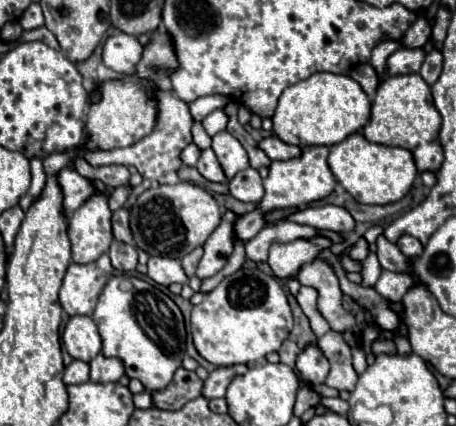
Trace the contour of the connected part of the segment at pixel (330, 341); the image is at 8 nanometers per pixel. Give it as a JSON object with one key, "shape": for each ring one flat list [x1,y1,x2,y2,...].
{"shape":[[330,330,322,338,318,338,318,348,324,352,324,356,330,362,330,374,326,378,326,384,338,390,352,392,358,380,358,374,352,368,352,354,350,346,342,338,342,334]]}

